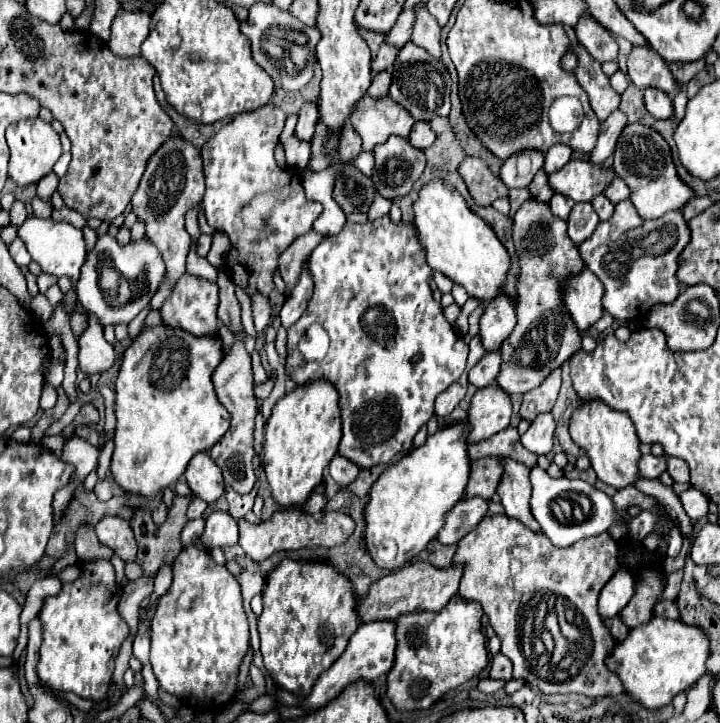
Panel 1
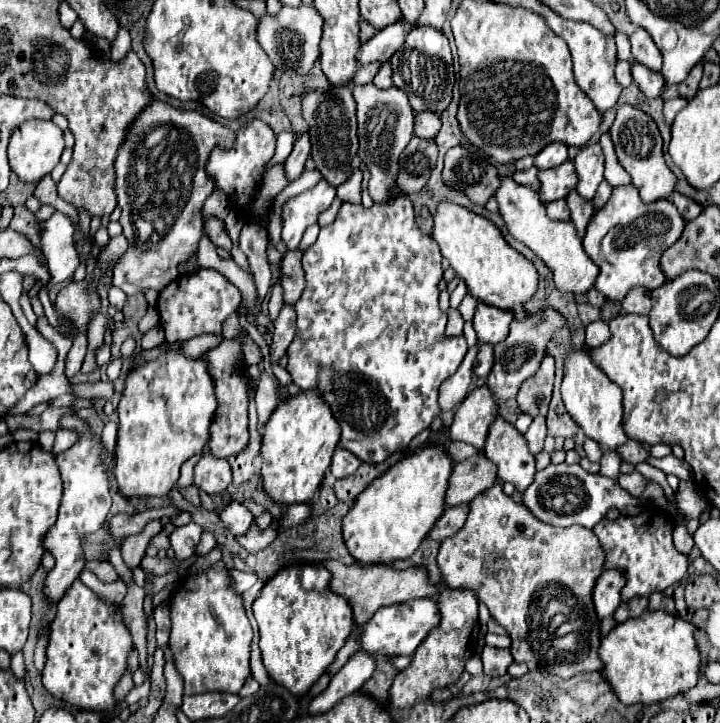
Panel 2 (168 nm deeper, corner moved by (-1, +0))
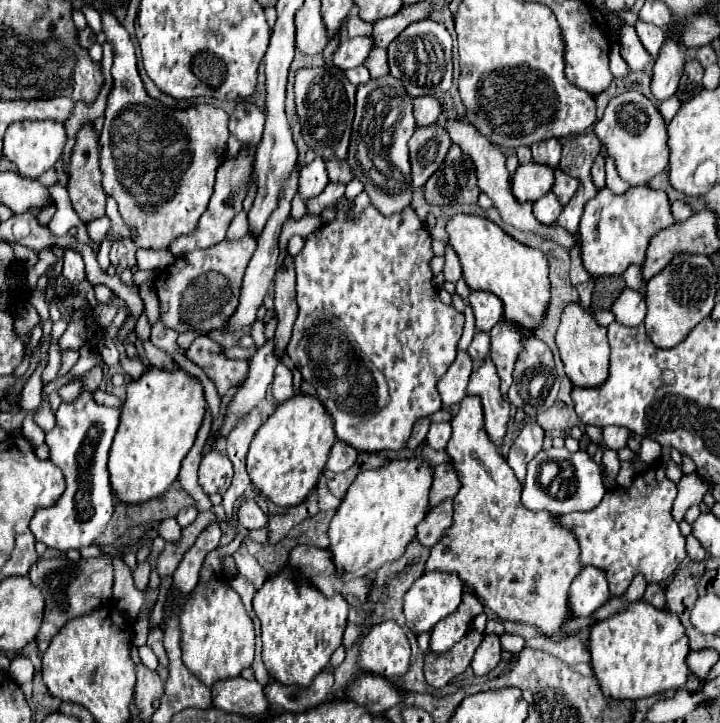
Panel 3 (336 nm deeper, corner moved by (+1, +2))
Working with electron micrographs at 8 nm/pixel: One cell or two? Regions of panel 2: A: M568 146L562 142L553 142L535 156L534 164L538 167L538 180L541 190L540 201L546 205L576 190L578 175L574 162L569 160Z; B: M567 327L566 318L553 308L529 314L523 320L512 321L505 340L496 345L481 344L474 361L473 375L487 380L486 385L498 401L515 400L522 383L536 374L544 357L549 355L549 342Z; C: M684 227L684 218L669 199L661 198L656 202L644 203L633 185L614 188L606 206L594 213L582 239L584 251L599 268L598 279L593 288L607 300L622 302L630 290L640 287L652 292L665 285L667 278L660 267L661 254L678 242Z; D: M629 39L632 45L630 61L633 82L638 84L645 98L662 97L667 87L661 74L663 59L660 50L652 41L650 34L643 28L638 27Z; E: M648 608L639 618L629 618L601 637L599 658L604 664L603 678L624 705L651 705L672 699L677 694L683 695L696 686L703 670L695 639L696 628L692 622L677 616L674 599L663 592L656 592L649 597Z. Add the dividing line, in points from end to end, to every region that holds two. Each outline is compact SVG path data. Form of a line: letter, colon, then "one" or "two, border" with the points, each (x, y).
A: two, border (568, 159), (549, 169), (539, 171)
B: two, border (494, 345), (493, 365), (485, 378)
C: one
D: two, border (631, 61), (633, 60), (660, 73)
E: two, border (648, 610), (662, 609), (676, 615)

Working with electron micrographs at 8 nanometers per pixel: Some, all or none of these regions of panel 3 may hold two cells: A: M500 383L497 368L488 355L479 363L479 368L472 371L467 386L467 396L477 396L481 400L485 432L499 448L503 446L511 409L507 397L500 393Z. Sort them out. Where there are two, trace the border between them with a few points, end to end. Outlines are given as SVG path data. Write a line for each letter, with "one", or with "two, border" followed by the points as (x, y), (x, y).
A: one

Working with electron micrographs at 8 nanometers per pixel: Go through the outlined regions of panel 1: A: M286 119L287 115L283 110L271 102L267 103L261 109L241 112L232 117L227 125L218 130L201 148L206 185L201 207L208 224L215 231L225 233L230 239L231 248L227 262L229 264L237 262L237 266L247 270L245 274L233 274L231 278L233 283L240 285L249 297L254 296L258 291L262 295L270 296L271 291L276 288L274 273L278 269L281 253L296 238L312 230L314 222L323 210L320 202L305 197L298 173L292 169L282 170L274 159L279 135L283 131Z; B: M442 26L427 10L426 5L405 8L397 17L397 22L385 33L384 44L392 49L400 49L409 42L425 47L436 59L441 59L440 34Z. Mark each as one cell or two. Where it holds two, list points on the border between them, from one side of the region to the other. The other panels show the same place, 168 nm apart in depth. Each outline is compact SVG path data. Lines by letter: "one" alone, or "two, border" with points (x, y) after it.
A: one
B: two, border (414, 7), (412, 23), (410, 38)

